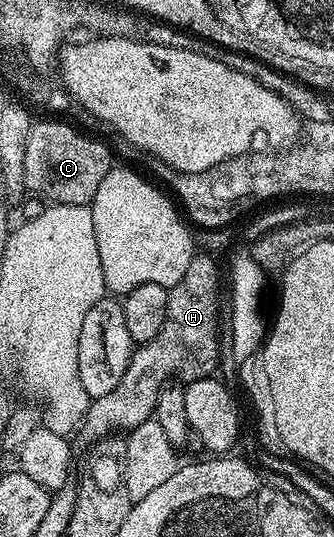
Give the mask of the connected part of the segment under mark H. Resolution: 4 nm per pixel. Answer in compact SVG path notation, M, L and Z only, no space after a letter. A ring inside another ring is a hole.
M195 254L184 277L179 283L169 288L168 313L160 333L152 337L152 341L135 346L134 353L128 361L128 369L124 369L124 377L120 377L120 385L112 389L112 393L104 393L104 397L93 400L80 424L80 432L89 441L97 441L113 436L115 433L129 432L136 425L154 414L156 397L160 397L163 387L171 381L178 380L183 384L197 379L209 379L219 370L219 316L218 309L218 267L210 255Z

